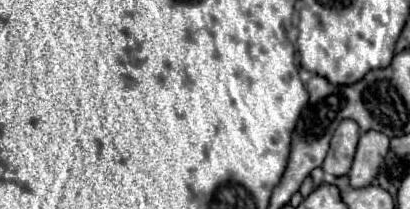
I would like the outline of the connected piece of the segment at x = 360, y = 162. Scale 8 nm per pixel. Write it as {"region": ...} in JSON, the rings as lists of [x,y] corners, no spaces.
{"region":[[[368,130],[360,134],[354,164],[348,174],[352,188],[372,184],[384,156],[388,154],[388,148],[390,148],[390,138],[386,134],[376,132],[376,130]]]}

